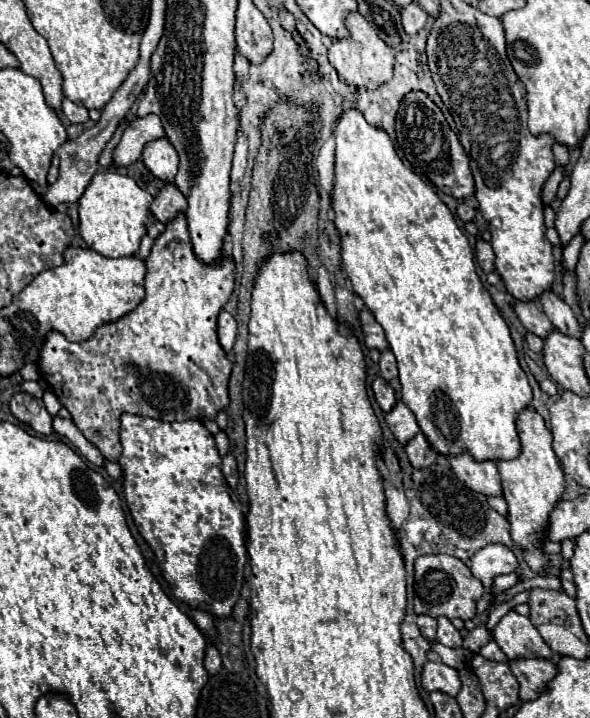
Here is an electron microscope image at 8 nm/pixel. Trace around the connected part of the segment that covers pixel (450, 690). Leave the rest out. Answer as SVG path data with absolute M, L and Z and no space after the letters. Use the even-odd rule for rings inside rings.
M428 661L422 669L422 687L430 693L430 691L442 691L450 697L456 697L460 691L460 677L456 673L456 669L444 665L444 663L436 663L436 661Z

